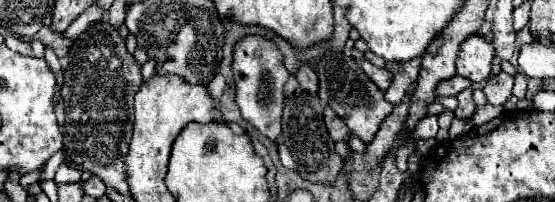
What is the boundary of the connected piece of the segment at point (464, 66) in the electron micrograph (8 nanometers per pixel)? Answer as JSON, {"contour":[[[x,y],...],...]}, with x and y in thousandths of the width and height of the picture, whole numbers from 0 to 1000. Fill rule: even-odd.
{"contour":[[[849,173],[834,203],[823,282],[823,371],[841,381],[856,411],[885,371],[885,322],[892,292],[892,233],[863,173]]]}

